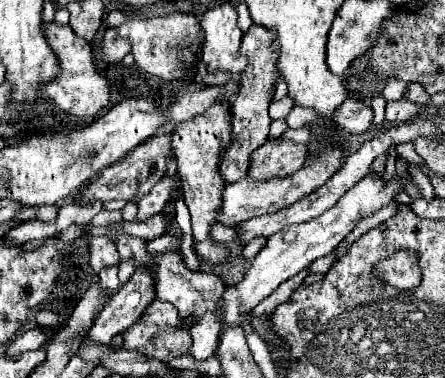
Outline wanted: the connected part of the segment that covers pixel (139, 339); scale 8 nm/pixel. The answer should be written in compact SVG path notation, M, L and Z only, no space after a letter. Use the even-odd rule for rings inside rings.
M155 300L155 304L151 304L151 312L147 312L135 328L123 332L123 348L141 352L161 362L187 354L187 344L191 340L189 332L179 332L179 328L175 328L175 320L179 320L175 308L167 302Z

